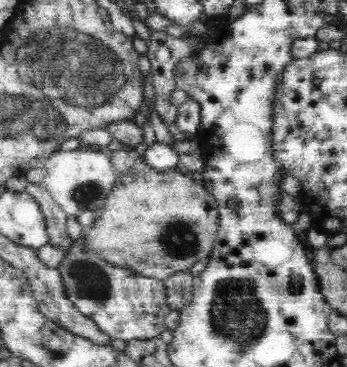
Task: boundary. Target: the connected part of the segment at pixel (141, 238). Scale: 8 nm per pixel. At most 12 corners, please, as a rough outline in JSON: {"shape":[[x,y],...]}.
{"shape":[[110,153],[83,247],[167,280],[210,256],[215,196],[181,167]]}

